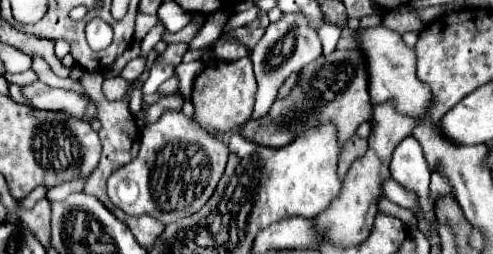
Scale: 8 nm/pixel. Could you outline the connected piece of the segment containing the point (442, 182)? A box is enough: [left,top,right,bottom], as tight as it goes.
[431,173,451,201]

